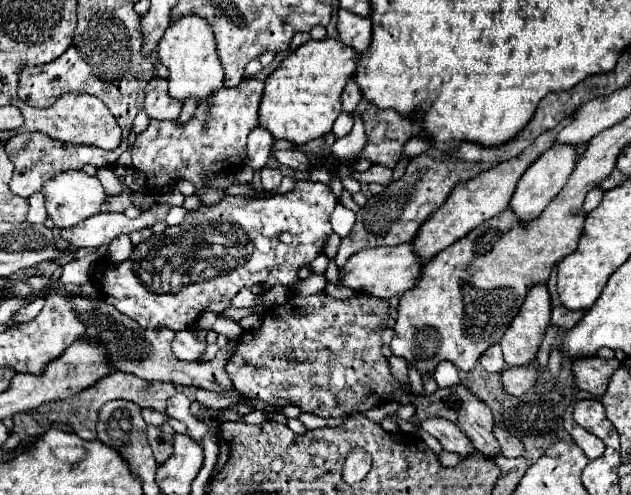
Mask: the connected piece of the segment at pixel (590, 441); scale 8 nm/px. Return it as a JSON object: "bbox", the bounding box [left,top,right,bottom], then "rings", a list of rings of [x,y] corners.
{"bbox":[565,407,605,461],"rings":[[[567,407],[567,411],[565,411],[565,429],[571,435],[571,439],[585,451],[585,455],[590,461],[602,455],[602,451],[605,449],[603,441],[573,421],[573,407]]]}

